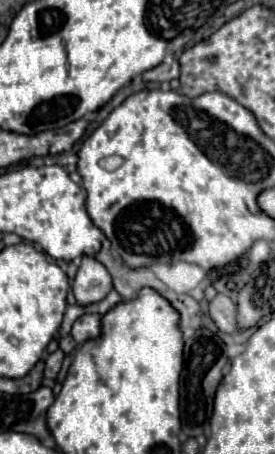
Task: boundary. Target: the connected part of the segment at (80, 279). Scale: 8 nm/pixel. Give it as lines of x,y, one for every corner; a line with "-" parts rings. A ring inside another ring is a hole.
84,256
78,274
74,278
72,290
76,296
76,304
88,306
108,296
108,292
112,290
112,278
108,270
100,262
96,262
96,258

